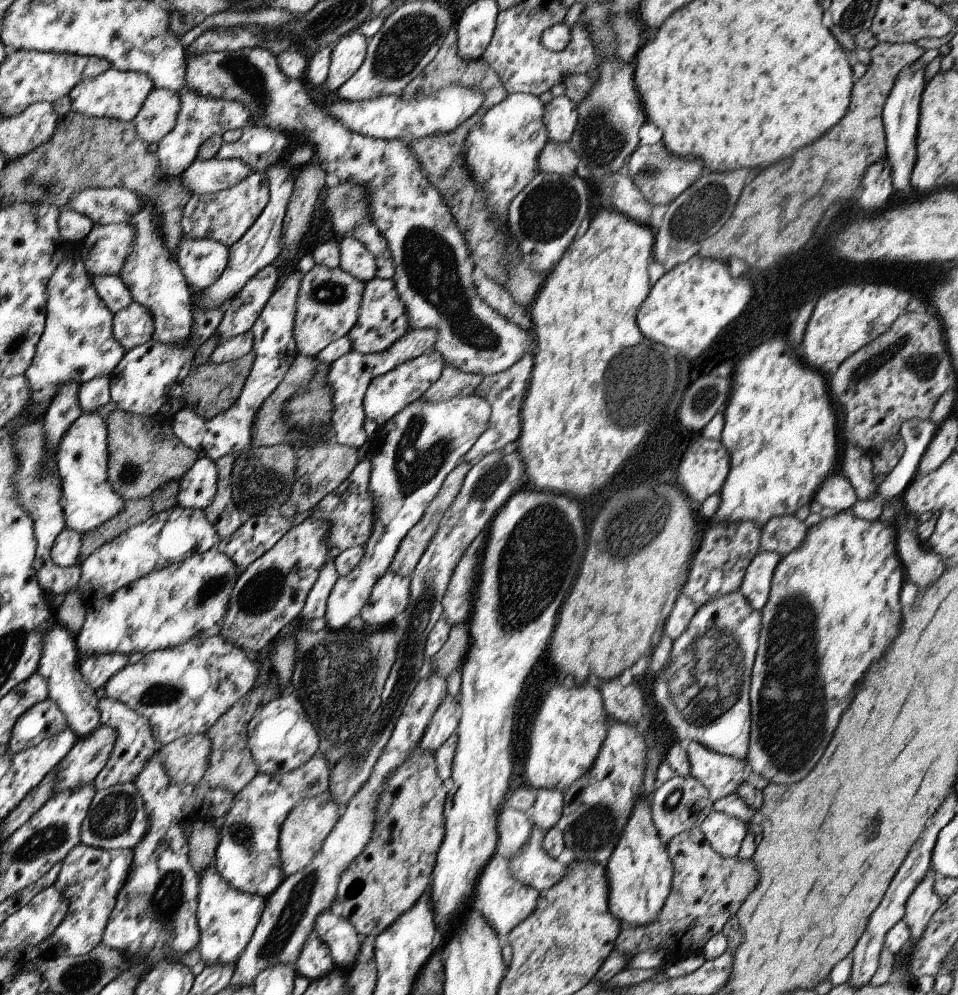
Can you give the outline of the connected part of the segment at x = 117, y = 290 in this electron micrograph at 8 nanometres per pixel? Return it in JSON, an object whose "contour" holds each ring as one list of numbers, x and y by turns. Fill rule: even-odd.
{"contour":[[88,274,88,276,92,280,96,294,104,302,106,308,112,311,112,314,126,308,133,301,131,292,118,275,92,276]]}

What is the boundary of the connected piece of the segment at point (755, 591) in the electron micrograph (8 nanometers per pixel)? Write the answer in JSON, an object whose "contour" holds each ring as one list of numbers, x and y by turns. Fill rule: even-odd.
{"contour":[[760,550,746,569,740,589,756,610,761,611,768,602,773,572,781,557,777,552]]}

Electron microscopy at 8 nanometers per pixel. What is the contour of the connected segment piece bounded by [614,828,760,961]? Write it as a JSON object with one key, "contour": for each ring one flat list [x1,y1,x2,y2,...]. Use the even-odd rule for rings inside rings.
{"contour":[[700,828,672,837,666,850,674,867,670,894,654,923,639,927,622,926,614,948,622,956,628,954,633,957,644,950,662,946,669,949,668,957,673,961,701,954,710,938,720,933,728,919,737,914,740,904,760,880,752,860,719,855]]}

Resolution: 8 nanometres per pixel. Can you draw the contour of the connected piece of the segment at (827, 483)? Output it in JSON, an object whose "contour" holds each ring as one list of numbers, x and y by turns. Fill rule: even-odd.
{"contour":[[841,472,830,473,815,492,816,502,836,512,851,508,859,500,852,483]]}

